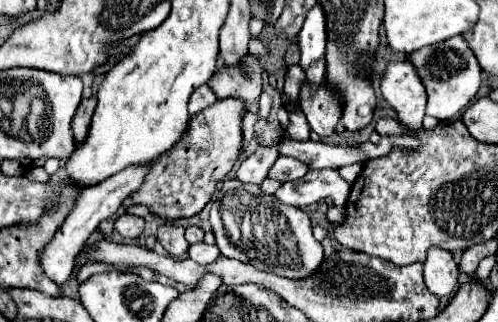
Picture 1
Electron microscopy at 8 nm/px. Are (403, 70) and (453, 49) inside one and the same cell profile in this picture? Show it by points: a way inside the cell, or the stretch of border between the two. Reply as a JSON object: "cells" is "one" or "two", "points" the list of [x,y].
{"cells":"two","points":[[407,59],[415,66],[417,75],[421,78],[421,81],[425,86],[425,91],[427,94],[426,116]]}

